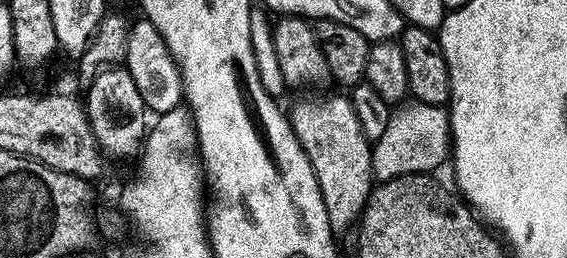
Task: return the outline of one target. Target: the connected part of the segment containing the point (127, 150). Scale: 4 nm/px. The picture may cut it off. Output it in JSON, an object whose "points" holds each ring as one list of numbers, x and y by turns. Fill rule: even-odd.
{"points":[[105,66,87,85,88,97,83,97,84,113,88,115,90,130,105,157,132,156,141,151,146,133,146,109,134,78,130,78,127,67]]}

